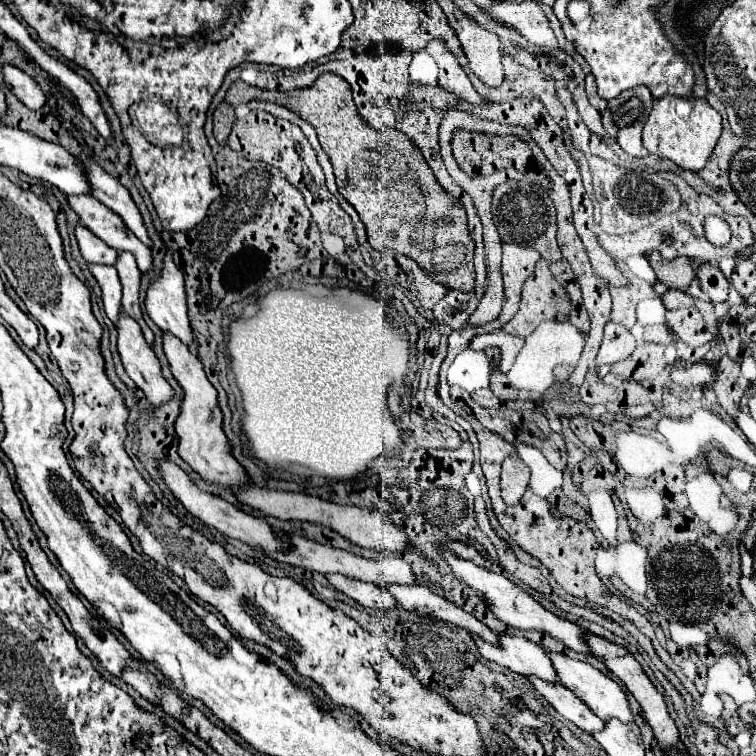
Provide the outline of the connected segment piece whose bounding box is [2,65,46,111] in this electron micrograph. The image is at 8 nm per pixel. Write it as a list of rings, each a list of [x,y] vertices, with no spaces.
[[[4,65],[2,67],[2,73],[4,73],[4,83],[10,87],[10,91],[28,107],[28,109],[40,109],[44,107],[46,103],[46,97],[40,89],[40,85],[30,77],[26,75],[24,71],[12,67],[12,65]]]

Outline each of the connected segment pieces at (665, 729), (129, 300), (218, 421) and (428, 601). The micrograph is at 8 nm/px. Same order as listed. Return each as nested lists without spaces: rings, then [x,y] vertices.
[[[588,635],[586,641],[588,641],[588,645],[592,647],[592,653],[594,653],[596,657],[602,659],[602,663],[604,663],[604,665],[606,665],[606,667],[608,667],[608,669],[610,669],[610,671],[626,685],[626,689],[628,689],[628,691],[634,695],[634,699],[640,703],[642,715],[646,717],[646,721],[648,721],[648,725],[652,727],[656,739],[660,741],[660,747],[680,747],[680,749],[684,749],[684,753],[686,753],[684,743],[678,739],[678,729],[676,729],[672,717],[668,715],[664,697],[656,691],[656,687],[652,685],[652,681],[646,677],[646,673],[642,671],[640,663],[638,663],[624,647],[618,647],[616,643],[610,643],[610,641],[606,641],[606,639],[598,637],[598,635]]]
[[[120,251],[114,267],[116,267],[118,277],[120,277],[120,281],[122,281],[122,303],[124,303],[124,311],[126,311],[136,323],[140,323],[140,329],[142,329],[146,341],[152,345],[154,333],[152,333],[150,327],[144,323],[142,311],[140,311],[140,303],[138,303],[140,269],[138,269],[134,257],[130,255],[130,251]]]
[[[162,331],[162,349],[170,363],[170,371],[172,371],[174,379],[178,381],[178,385],[184,391],[184,397],[180,401],[180,413],[174,423],[174,431],[180,437],[178,453],[196,473],[200,473],[202,479],[216,483],[222,489],[232,491],[232,487],[248,481],[248,477],[246,477],[246,471],[242,469],[242,465],[230,453],[230,443],[222,431],[222,413],[218,409],[216,389],[208,381],[200,359],[194,353],[190,353],[190,349],[180,339]]]
[[[388,585],[384,589],[406,611],[414,611],[418,615],[428,615],[428,617],[434,617],[434,619],[454,623],[458,627],[464,627],[468,633],[480,635],[488,643],[494,643],[494,645],[498,643],[498,637],[482,621],[478,621],[474,615],[462,611],[458,605],[446,601],[444,597],[432,593],[424,585]]]

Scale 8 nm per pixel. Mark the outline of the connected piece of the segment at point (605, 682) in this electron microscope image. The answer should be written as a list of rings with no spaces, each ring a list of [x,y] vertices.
[[[548,653],[548,657],[552,659],[552,665],[554,665],[554,671],[556,671],[558,681],[560,681],[564,687],[568,687],[574,695],[578,695],[602,721],[606,721],[606,719],[610,719],[610,717],[616,717],[616,719],[620,719],[620,721],[634,721],[624,691],[622,691],[620,685],[618,685],[616,681],[612,681],[608,675],[604,675],[602,671],[598,671],[598,669],[592,667],[590,663],[572,659],[572,657],[564,655],[564,653]]]

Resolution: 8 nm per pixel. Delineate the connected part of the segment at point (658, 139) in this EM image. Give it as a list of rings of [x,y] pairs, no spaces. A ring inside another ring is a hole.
[[[666,95],[656,99],[652,105],[652,113],[644,125],[642,141],[648,153],[654,153],[662,159],[670,159],[682,169],[700,171],[706,159],[712,153],[722,131],[722,117],[714,111],[706,99],[680,99],[676,95]]]

